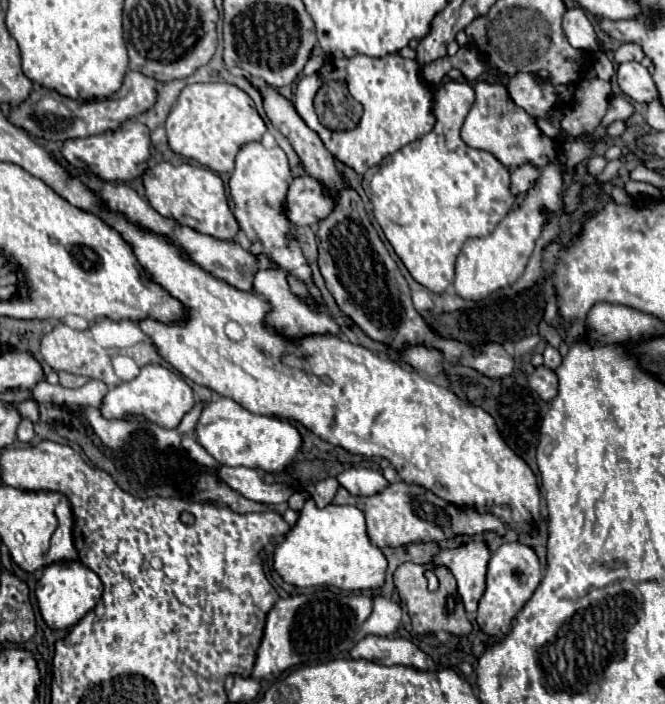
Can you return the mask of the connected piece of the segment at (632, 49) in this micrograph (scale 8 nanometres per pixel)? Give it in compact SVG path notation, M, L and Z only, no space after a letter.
M621 44L621 48L615 52L615 60L619 62L619 64L623 64L623 62L631 62L631 60L635 60L635 62L641 62L643 60L643 50L637 46L637 44Z

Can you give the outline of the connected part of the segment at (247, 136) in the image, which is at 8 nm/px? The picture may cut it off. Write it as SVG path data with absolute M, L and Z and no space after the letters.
M189 84L181 90L179 100L165 122L167 140L175 154L195 160L213 172L233 172L235 156L241 146L261 142L267 126L259 116L255 102L233 84Z

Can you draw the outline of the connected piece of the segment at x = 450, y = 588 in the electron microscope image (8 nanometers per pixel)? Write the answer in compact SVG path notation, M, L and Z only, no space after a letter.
M407 562L407 564L401 564L395 570L395 576L393 576L395 588L397 588L399 596L401 596L401 602L407 608L407 614L411 618L415 634L425 636L425 634L435 634L439 630L445 630L445 632L449 632L453 636L465 636L465 634L469 634L473 630L473 626L467 620L467 614L465 614L461 596L457 592L455 580L451 578L451 574L445 568L437 568L439 590L431 592L427 588L427 578L425 578L425 570L427 568L429 568L429 564L409 564Z

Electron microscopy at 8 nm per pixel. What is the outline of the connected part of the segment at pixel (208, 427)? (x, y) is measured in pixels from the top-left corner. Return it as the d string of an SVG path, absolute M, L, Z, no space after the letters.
M231 398L209 402L195 426L199 444L219 462L227 466L247 466L265 472L283 472L301 452L303 438L299 430L283 418L263 416L245 410Z

